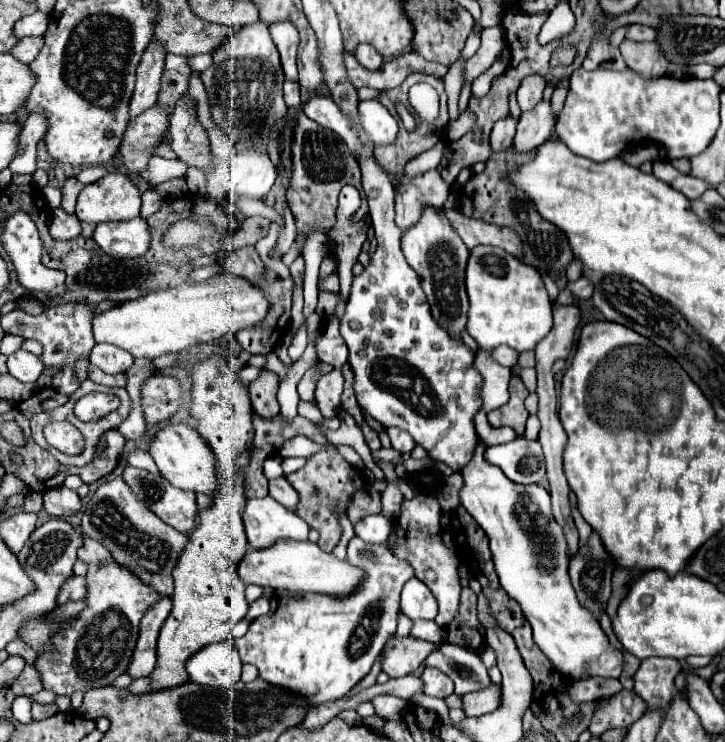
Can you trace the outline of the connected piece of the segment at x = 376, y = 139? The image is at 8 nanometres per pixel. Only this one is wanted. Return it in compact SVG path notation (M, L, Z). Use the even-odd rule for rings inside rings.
M367 100L359 104L359 120L373 144L389 144L397 138L397 120L377 100Z

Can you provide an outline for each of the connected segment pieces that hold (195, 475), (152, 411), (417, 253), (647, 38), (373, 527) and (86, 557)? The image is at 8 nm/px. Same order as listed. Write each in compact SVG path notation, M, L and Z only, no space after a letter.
M185 422L167 424L165 430L157 432L155 440L151 442L149 452L151 452L157 468L161 470L163 478L167 478L169 484L173 484L175 488L189 490L195 494L207 494L207 496L211 496L211 492L215 492L215 488L219 488L219 472L215 468L215 456L213 456L209 444L189 424L185 424Z
M157 368L156 372L155 376L151 376L141 386L141 408L143 408L143 414L145 414L145 424L159 424L159 422L169 420L179 410L179 400L182 397L180 380L177 380L175 376L159 374L161 371L157 370Z
M423 206L419 222L407 228L407 232L403 232L401 236L401 250L409 266L421 276L421 286L427 294L433 318L453 336L461 336L461 330L467 324L469 310L465 292L465 266L469 248L463 244L463 240L459 240L459 234L451 228L447 216L443 216L443 212L439 212L439 208L435 206Z
M631 24L625 38L633 42L651 42L657 38L657 30L651 26L643 26L643 24Z
M371 514L355 524L355 536L367 544L385 544L391 532L391 522L381 514Z
M81 532L81 536L83 536L83 544L81 544L79 552L77 552L79 560L83 560L83 562L87 562L87 564L111 560L111 552L107 552L107 548L105 548L103 544L99 544L99 542L95 542L95 540L89 540L85 532Z

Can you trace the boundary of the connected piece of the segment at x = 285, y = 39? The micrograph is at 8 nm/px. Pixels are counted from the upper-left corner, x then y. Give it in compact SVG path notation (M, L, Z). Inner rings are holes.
M275 22L269 26L269 32L273 36L273 42L281 54L281 66L285 72L285 80L297 82L297 44L299 44L299 32L291 22Z

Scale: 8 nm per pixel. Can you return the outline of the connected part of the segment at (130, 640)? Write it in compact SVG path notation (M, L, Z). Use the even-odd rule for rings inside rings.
M115 560L107 564L91 564L87 584L87 608L77 618L71 618L71 624L53 638L55 650L41 654L35 662L43 678L43 686L55 694L71 696L75 690L85 692L89 688L109 686L117 676L125 674L139 636L139 622L147 608L161 598L159 592L147 588L143 580L131 576L131 572ZM123 616L129 624L123 624Z

